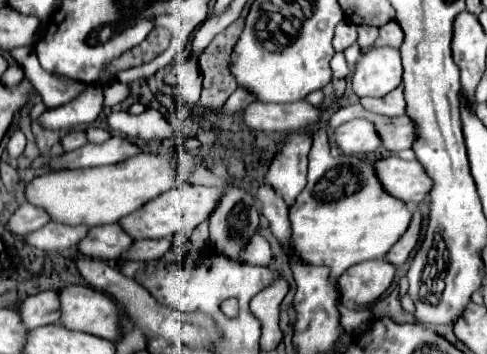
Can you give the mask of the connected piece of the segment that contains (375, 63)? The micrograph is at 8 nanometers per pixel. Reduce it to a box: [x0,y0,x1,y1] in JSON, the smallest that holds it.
[352,47,402,97]

